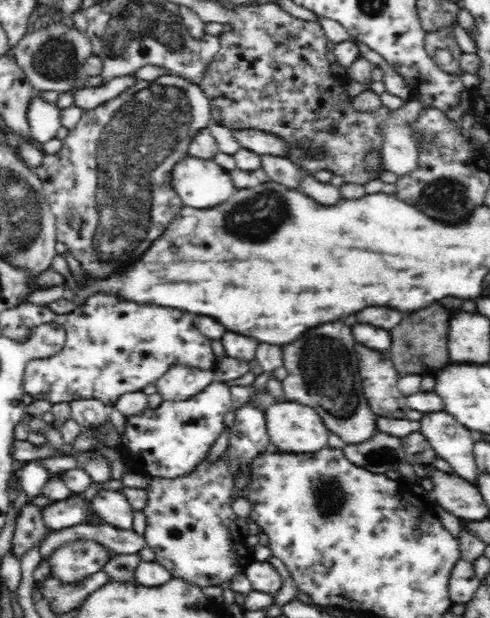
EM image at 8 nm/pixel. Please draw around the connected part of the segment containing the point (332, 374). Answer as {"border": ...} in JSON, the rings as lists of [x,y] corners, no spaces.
{"border":[[[330,321],[330,323],[318,325],[302,333],[302,337],[299,335],[293,342],[284,344],[281,350],[283,366],[287,369],[287,376],[282,381],[284,400],[316,410],[331,434],[338,435],[345,444],[364,443],[376,437],[378,417],[369,407],[363,392],[362,378],[358,369],[358,354],[354,353],[354,337],[348,325],[344,325],[342,321]]]}

